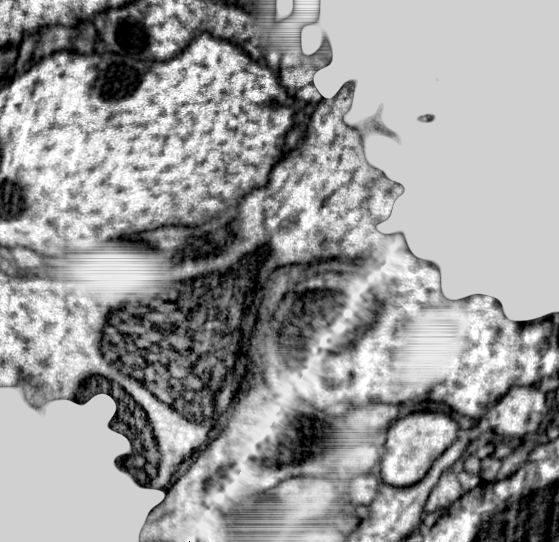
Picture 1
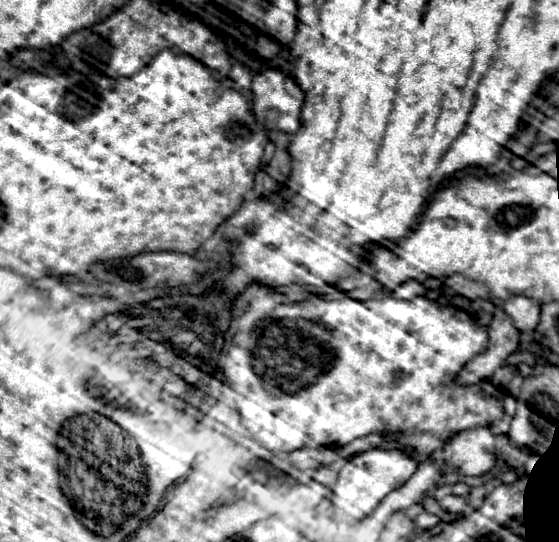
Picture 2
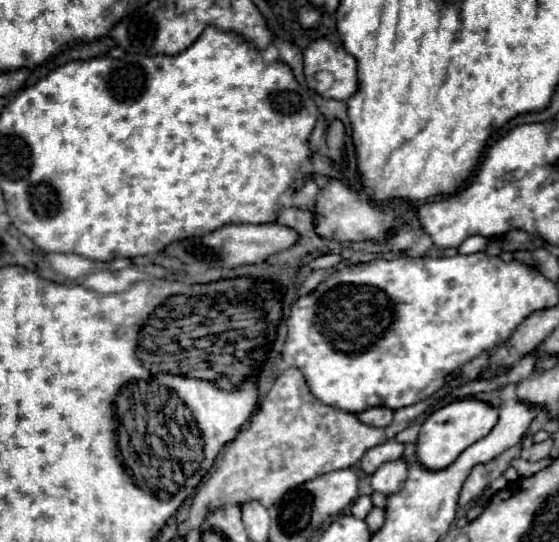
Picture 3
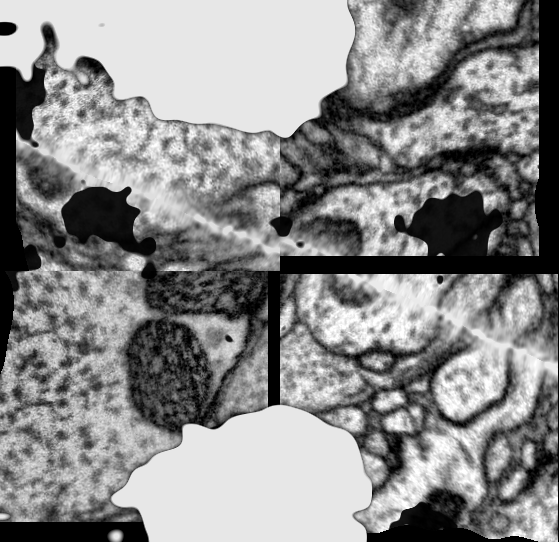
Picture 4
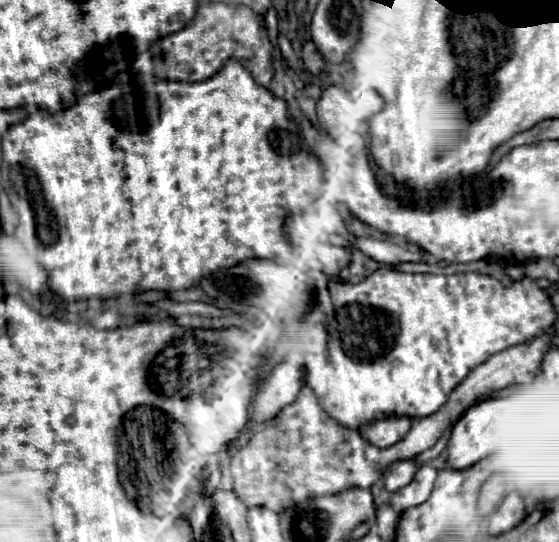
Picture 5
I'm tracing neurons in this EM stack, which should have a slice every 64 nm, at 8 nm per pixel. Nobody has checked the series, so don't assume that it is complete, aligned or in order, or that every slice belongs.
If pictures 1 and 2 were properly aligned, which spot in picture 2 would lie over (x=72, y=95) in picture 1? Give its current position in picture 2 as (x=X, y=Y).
(x=43, y=113)

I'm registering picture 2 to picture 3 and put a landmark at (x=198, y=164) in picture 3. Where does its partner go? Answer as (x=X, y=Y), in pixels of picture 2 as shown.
(x=142, y=188)

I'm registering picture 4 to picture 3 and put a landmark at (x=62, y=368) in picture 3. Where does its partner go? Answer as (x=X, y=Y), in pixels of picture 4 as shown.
(x=81, y=326)

